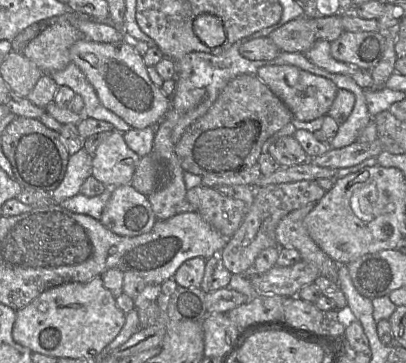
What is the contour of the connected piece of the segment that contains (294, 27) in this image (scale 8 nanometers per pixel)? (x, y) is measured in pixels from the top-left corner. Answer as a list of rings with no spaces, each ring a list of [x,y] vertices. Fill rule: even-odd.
[[[302,16],[274,30],[268,36],[281,52],[305,53],[317,41],[311,18]]]

